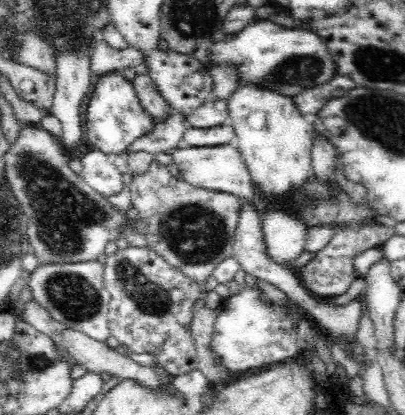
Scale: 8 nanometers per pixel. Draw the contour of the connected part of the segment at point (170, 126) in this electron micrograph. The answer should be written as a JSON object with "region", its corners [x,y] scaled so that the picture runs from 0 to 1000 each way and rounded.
{"region":[[[422,263],[410,287],[388,289],[370,320],[341,330],[311,354],[301,373],[314,378],[319,369],[360,364],[360,369],[420,366],[452,349],[457,275]]]}

